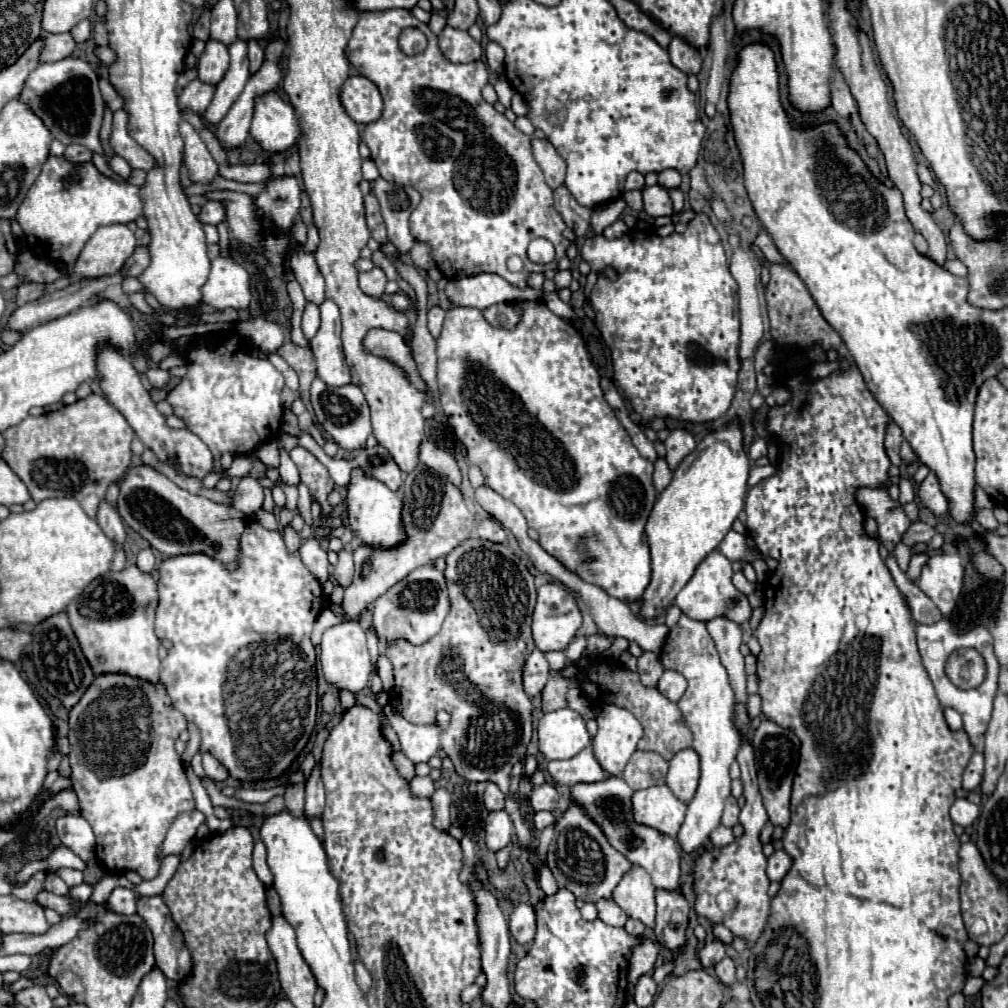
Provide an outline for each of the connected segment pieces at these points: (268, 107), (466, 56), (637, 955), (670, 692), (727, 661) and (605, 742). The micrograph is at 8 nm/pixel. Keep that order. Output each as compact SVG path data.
M266 93L256 99L250 135L262 149L272 153L286 151L296 145L300 133L300 117L278 93Z
M444 27L444 31L438 37L440 49L446 55L448 61L452 63L470 63L482 59L482 45L474 41L466 31L454 29L454 27Z
M644 941L642 945L638 945L632 953L632 959L630 959L630 973L628 973L628 981L632 985L638 983L638 979L646 973L650 973L656 965L656 959L658 959L658 945L656 941Z
M668 669L668 671L664 671L664 675L662 675L660 681L658 681L658 691L660 691L664 697L668 697L670 701L678 701L678 699L684 695L686 685L688 685L686 679L684 679L678 671Z
M720 615L716 619L710 619L706 623L708 627L708 633L712 635L714 643L716 643L716 649L722 657L722 663L724 667L728 669L728 675L730 675L730 681L732 681L732 687L736 691L736 701L738 701L738 707L736 707L736 725L740 729L744 729L750 719L746 715L746 675L744 675L744 657L740 653L740 643L742 643L742 631L740 631L740 625L738 623L732 623L728 617Z
M604 705L596 711L598 733L594 737L594 755L610 775L620 775L630 755L644 735L640 721L622 707Z

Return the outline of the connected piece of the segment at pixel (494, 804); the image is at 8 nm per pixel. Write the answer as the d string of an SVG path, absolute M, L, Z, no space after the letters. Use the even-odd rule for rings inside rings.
M486 783L484 805L486 805L490 811L494 811L494 809L504 809L504 795L502 795L502 791L496 787L496 783Z

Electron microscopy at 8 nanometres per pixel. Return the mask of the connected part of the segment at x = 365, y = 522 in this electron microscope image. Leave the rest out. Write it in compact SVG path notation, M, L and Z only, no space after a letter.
M356 467L352 471L352 479L348 483L348 495L346 495L346 505L348 505L348 521L356 537L362 539L362 543L370 547L396 547L406 539L402 523L400 523L400 511L402 511L402 501L396 493L392 493L384 483L378 479L372 479L370 475L364 475L364 469Z

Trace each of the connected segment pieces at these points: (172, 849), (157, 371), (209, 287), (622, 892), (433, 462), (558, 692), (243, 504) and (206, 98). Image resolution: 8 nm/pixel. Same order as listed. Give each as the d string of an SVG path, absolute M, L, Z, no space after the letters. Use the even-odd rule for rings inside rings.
M198 809L180 813L180 815L174 819L174 823L172 823L172 827L170 827L170 831L168 831L168 835L166 835L164 843L162 843L162 855L182 853L182 849L194 839L196 829L198 829L202 823L206 823L206 817L204 817L204 813L198 811Z
M160 367L148 369L146 377L148 377L148 381L152 383L152 387L154 387L154 389L164 389L164 387L166 387L166 383L170 381L170 373L168 373L168 371L164 371L164 369L160 369Z
M216 257L212 261L210 277L202 287L202 299L218 311L248 309L252 301L248 271L232 257Z
M632 867L624 879L616 885L616 891L612 891L612 899L632 917L640 919L646 927L654 927L654 885L650 881L650 875L642 867Z
M420 443L420 463L426 467L438 471L440 475L446 475L454 485L460 485L460 469L456 465L456 459L446 453L444 449L436 447L434 443Z
M558 673L550 675L550 681L546 683L546 687L542 691L544 713L566 707L566 683L568 683L568 679L562 679Z
M242 477L236 491L234 491L234 509L242 511L244 515L252 515L262 507L262 485L258 483L256 477Z
M194 79L194 81L182 91L178 103L180 103L180 107L184 107L184 109L192 109L192 111L196 111L196 113L204 113L206 107L210 105L212 97L214 97L214 89L216 89L214 85L208 85L208 83L204 83L204 81L200 81L200 79Z

